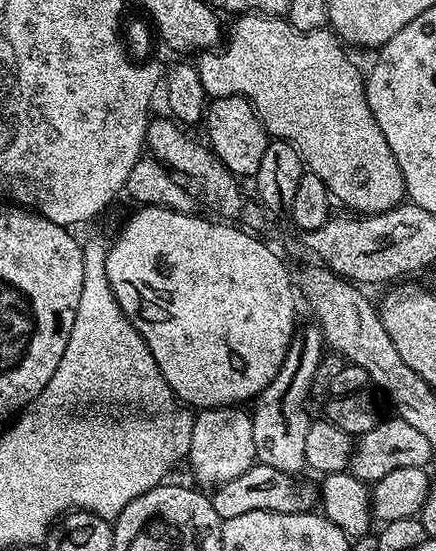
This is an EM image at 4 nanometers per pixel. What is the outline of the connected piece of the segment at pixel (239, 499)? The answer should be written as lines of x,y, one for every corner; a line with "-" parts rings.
255,464
244,475
228,479
213,490
210,502
216,507
216,515
222,521
236,519
236,515
248,515
248,511
272,511
273,513
309,513
319,504
320,493
293,473
276,471
276,467

